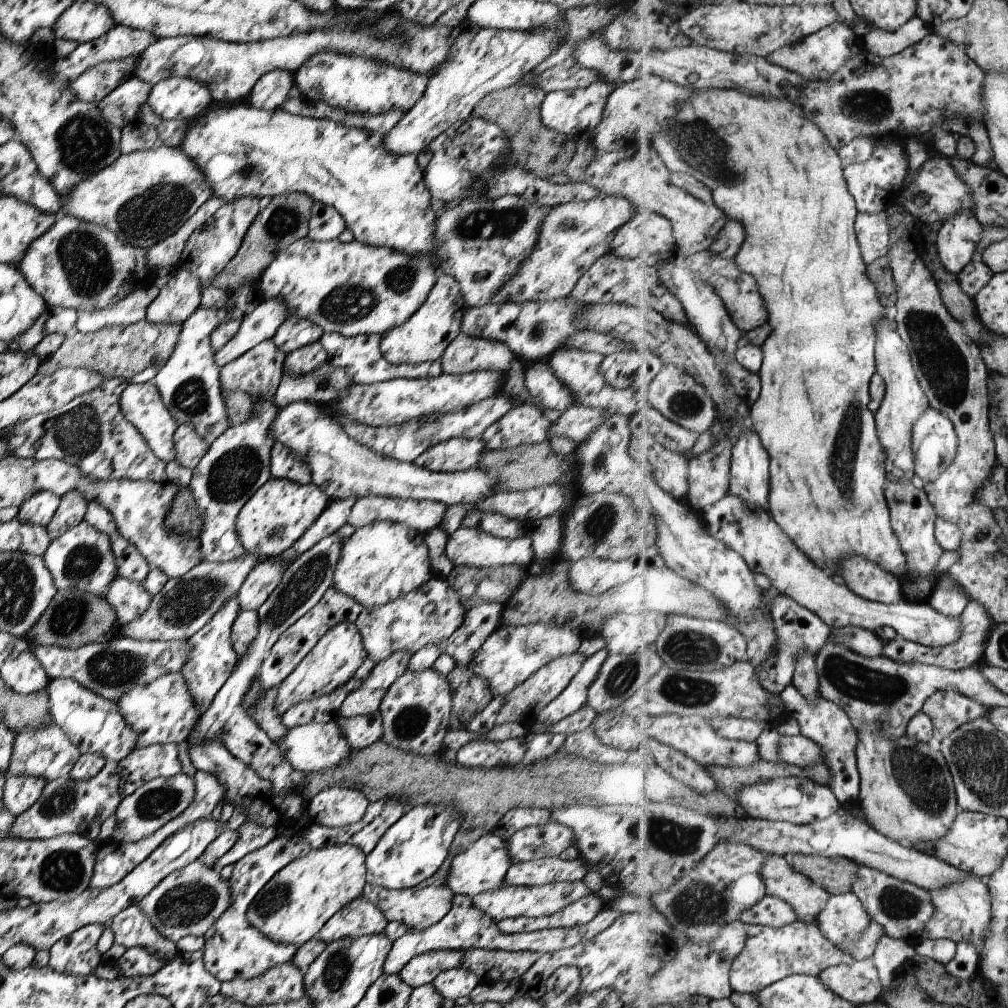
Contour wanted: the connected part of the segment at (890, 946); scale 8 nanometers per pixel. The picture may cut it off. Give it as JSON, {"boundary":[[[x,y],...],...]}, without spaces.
{"boundary":[[[888,935],[879,940],[871,959],[873,964],[877,966],[879,982],[881,982],[881,987],[885,991],[890,989],[893,972],[902,965],[909,965],[915,953],[915,946],[904,940],[889,937]]]}

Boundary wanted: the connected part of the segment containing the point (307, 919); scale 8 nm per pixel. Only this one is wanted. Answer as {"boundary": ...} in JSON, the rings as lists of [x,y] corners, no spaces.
{"boundary":[[[352,845],[310,849],[305,856],[286,864],[259,889],[246,908],[246,921],[272,943],[299,948],[316,936],[334,912],[362,894],[366,883],[364,858]]]}

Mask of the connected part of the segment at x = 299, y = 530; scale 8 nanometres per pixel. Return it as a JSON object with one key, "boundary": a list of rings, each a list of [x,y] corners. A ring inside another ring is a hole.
{"boundary":[[[270,476],[237,513],[234,527],[244,552],[257,558],[279,556],[316,521],[328,501],[320,488],[311,482],[298,485]]]}

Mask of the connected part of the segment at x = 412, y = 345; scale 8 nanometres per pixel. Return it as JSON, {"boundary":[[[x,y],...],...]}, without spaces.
{"boundary":[[[438,273],[437,280],[423,304],[405,322],[383,334],[379,345],[383,358],[394,365],[439,361],[445,348],[460,333],[461,317],[466,308],[457,281],[449,275]]]}

